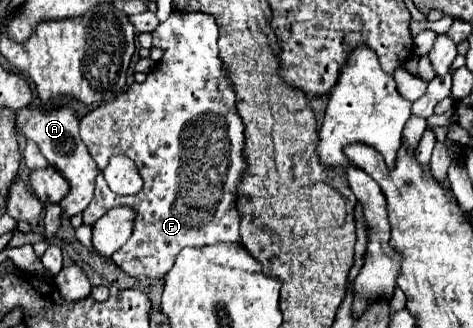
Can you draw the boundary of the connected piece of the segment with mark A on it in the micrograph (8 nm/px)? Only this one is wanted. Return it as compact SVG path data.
M44 105L42 107L24 107L24 111L16 113L16 131L24 139L34 141L38 145L38 149L42 151L42 155L48 159L48 163L70 183L70 193L60 203L62 211L68 215L82 213L88 207L88 203L92 201L94 179L98 175L98 167L96 167L94 159L90 157L84 141L80 139L78 115L74 111L74 107L70 107L70 105L62 105L56 109L48 109Z

